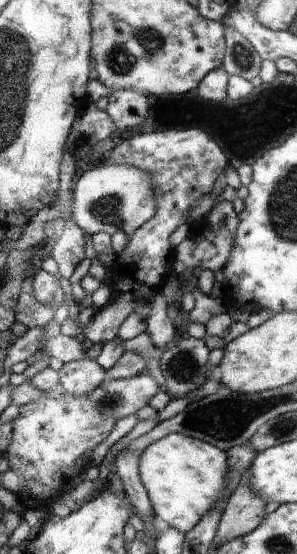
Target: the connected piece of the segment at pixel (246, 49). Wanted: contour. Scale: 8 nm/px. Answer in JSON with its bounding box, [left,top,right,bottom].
[221,26,261,82]

